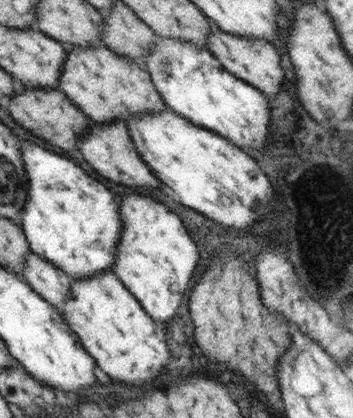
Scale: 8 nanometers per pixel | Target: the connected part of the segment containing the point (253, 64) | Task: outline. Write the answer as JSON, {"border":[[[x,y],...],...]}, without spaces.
{"border":[[[213,25],[207,49],[221,60],[228,72],[259,88],[270,99],[274,99],[278,95],[278,91],[282,89],[284,75],[282,75],[282,67],[280,67],[280,55],[276,53],[276,49],[269,41],[232,35],[231,32],[223,31],[222,28]]]}

